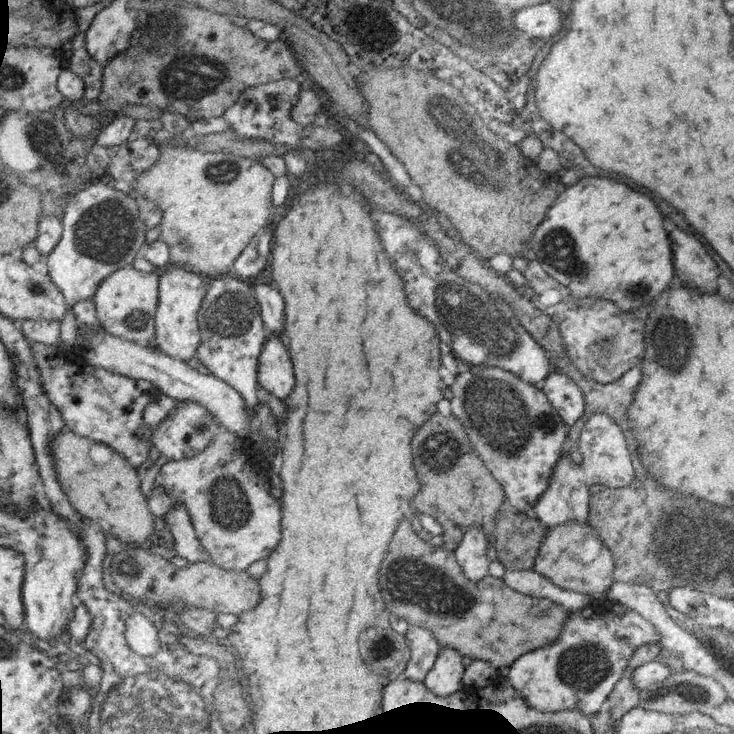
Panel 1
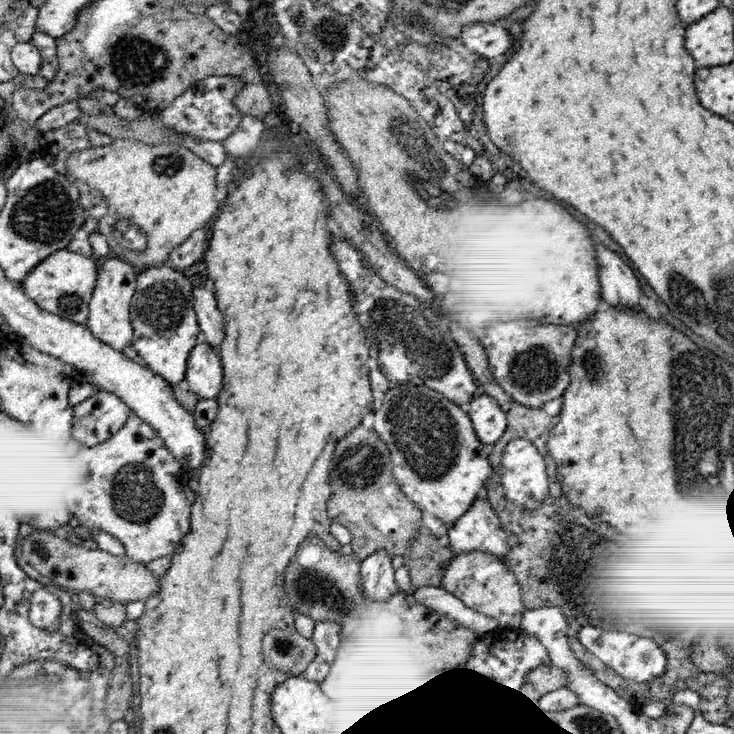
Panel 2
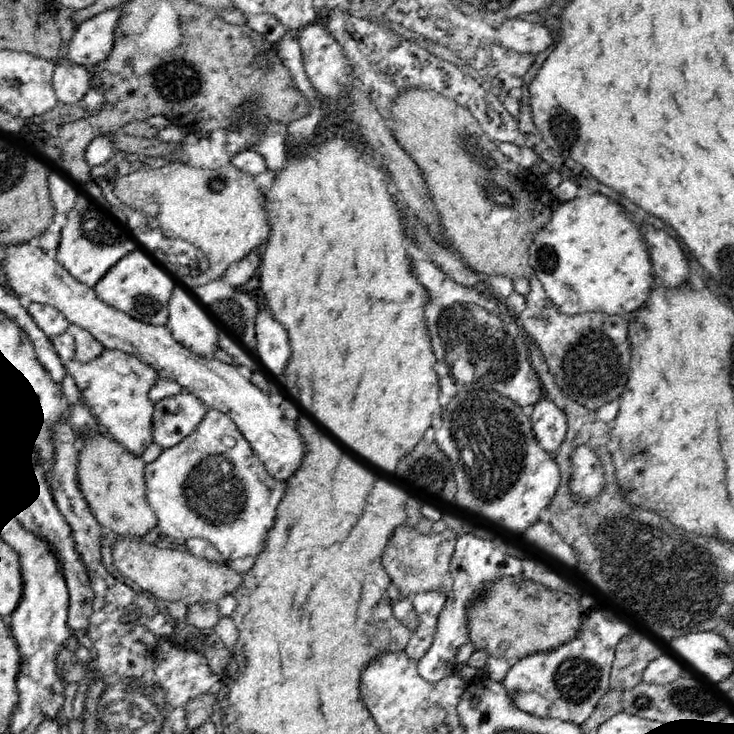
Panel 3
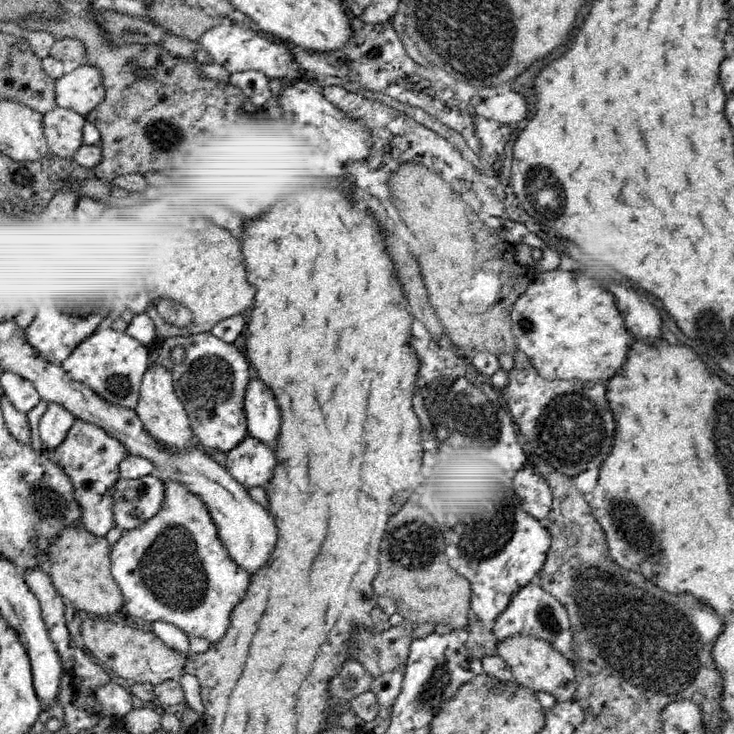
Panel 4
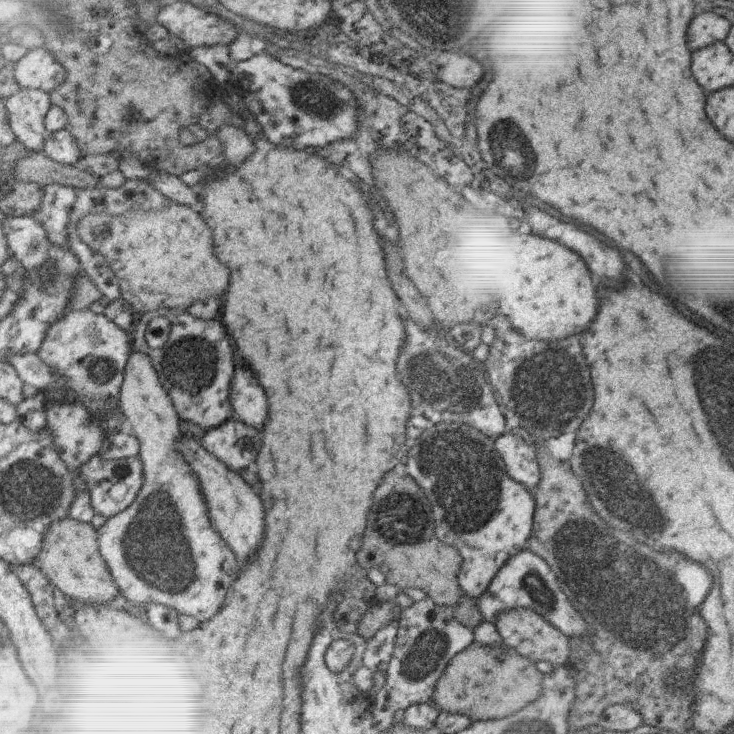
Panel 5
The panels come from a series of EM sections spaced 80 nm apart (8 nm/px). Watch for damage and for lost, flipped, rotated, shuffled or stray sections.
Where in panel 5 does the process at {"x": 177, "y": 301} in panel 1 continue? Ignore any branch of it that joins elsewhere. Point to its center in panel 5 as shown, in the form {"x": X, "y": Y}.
{"x": 162, "y": 550}

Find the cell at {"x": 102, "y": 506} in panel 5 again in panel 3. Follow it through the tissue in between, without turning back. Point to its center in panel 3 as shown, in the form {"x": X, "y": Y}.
{"x": 175, "y": 418}

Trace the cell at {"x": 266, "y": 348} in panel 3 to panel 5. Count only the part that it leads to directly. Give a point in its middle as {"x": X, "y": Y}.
{"x": 248, "y": 400}

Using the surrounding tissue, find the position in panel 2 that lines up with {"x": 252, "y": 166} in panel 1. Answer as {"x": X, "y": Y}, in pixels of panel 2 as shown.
{"x": 199, "y": 158}

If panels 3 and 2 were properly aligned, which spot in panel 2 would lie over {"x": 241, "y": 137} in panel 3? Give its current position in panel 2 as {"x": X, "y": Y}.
{"x": 191, "y": 122}

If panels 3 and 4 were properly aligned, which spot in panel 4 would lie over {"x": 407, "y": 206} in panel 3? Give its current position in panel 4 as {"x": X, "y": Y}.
{"x": 389, "y": 274}

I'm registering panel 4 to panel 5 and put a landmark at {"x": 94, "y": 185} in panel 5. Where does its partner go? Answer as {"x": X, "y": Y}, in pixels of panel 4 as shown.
{"x": 123, "y": 204}

